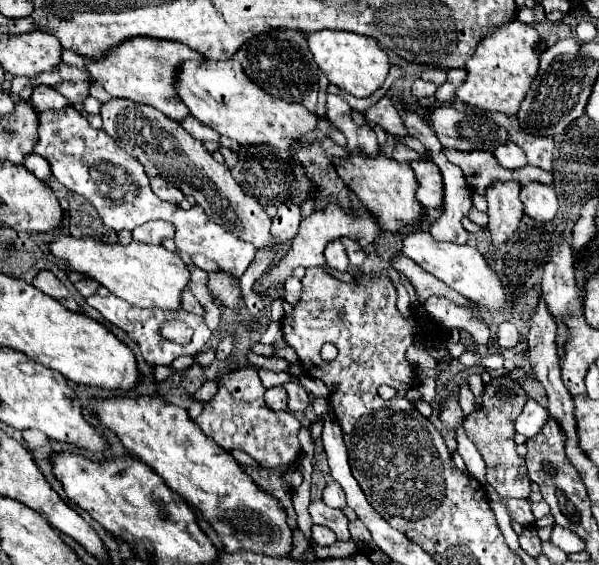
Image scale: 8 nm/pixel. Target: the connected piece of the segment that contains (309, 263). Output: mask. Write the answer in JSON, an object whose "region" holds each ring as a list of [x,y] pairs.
{"region":[[[327,205],[327,209],[323,213],[313,213],[309,217],[305,217],[301,221],[301,227],[299,227],[299,233],[295,235],[293,243],[291,243],[291,249],[287,251],[287,255],[269,271],[265,273],[259,281],[255,281],[253,289],[255,291],[267,291],[269,287],[275,287],[275,285],[281,285],[285,281],[285,277],[293,275],[293,269],[295,267],[323,267],[325,266],[325,258],[323,249],[329,241],[335,241],[339,237],[351,237],[365,247],[369,243],[375,241],[375,237],[379,235],[379,225],[371,219],[371,217],[355,217],[355,215],[347,215],[341,207],[337,205]]]}

